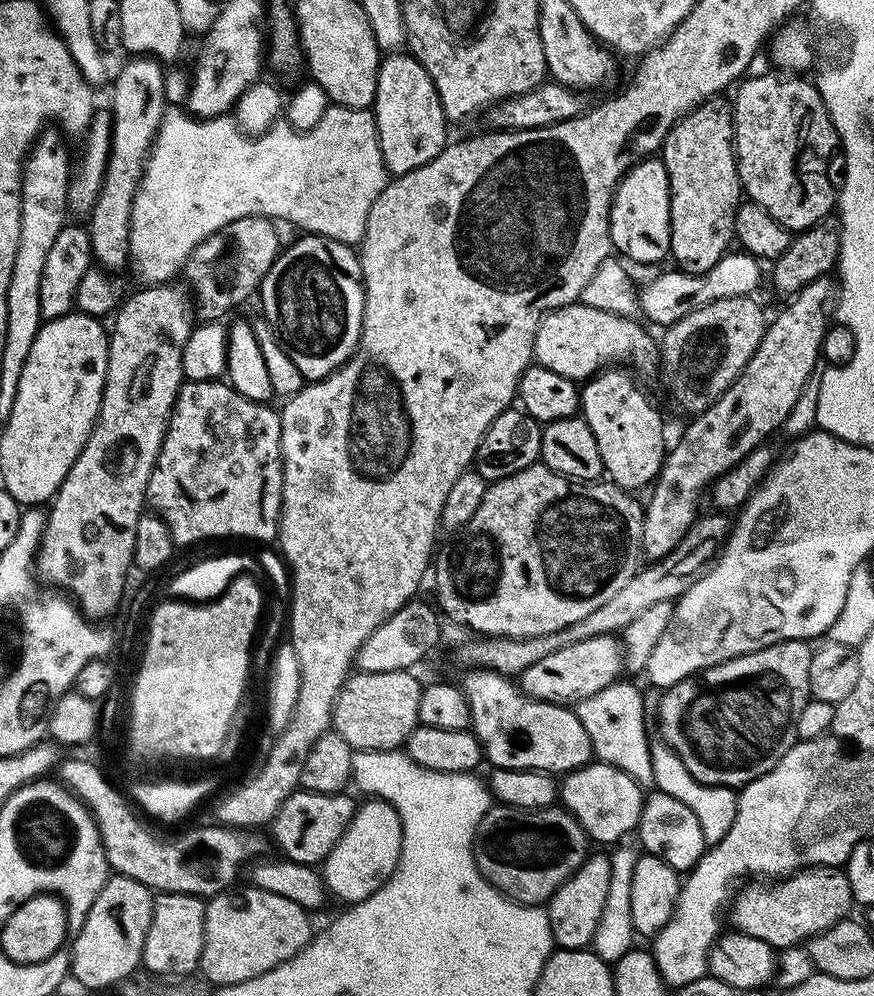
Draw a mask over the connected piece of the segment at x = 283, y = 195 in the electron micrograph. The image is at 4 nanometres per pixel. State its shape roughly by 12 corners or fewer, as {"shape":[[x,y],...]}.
{"shape":[[165,107],[130,214],[144,286],[267,216],[359,245],[390,173],[366,108],[255,137]]}

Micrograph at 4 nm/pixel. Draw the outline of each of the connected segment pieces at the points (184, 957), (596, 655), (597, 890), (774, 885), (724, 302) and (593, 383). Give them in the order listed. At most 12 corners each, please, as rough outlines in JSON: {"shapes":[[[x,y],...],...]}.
{"shapes":[[[155,897],[143,967],[161,978],[196,972],[201,897]],[[615,635],[526,666],[521,692],[572,706],[619,681]],[[593,851],[546,905],[556,948],[587,949],[610,891]],[[843,867],[745,883],[731,927],[795,948],[851,913]],[[755,295],[667,325],[659,367],[684,412],[705,412],[754,358]],[[616,366],[580,388],[607,479],[624,491],[660,475],[659,410]]]}

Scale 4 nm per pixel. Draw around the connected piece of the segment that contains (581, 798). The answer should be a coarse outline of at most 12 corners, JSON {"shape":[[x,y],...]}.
{"shape":[[589,762],[558,784],[588,833],[615,845],[640,827],[645,793],[630,774]]}

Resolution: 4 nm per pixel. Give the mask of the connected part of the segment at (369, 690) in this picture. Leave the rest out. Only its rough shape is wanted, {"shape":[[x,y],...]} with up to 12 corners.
{"shape":[[353,671],[332,728],[354,750],[399,749],[420,723],[411,671]]}

